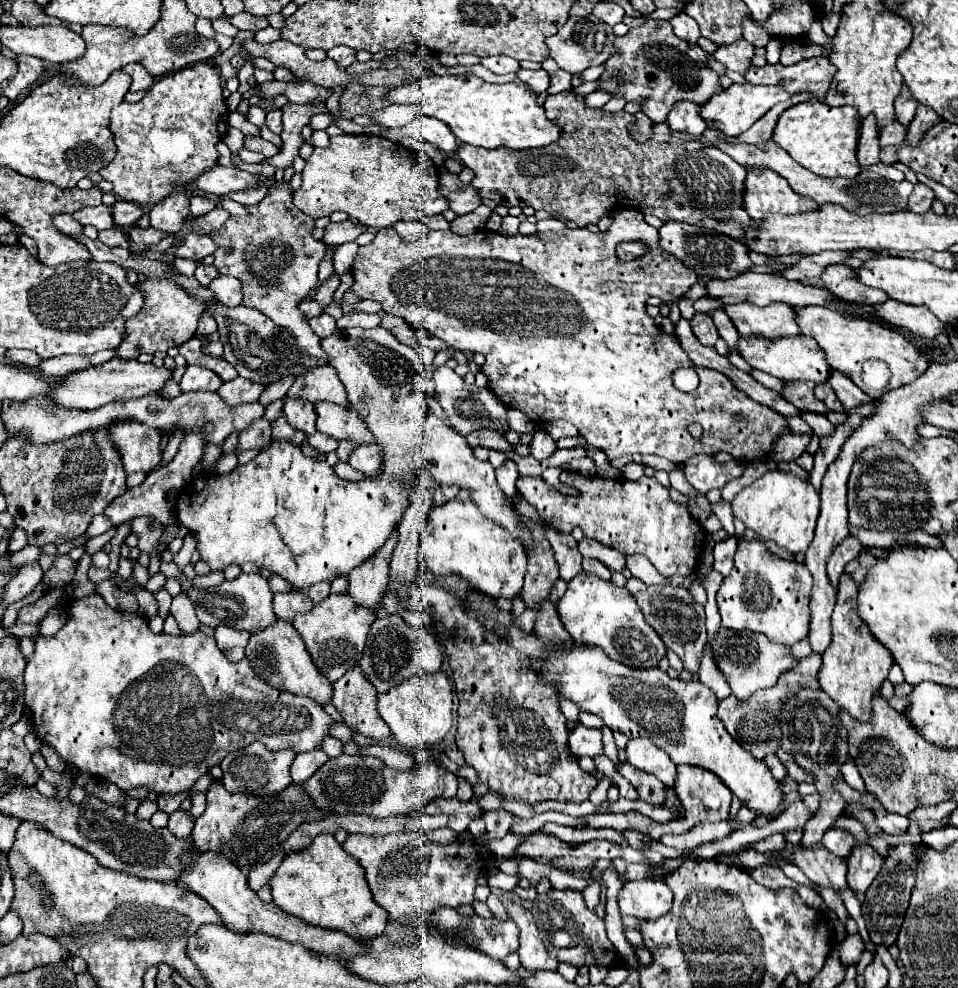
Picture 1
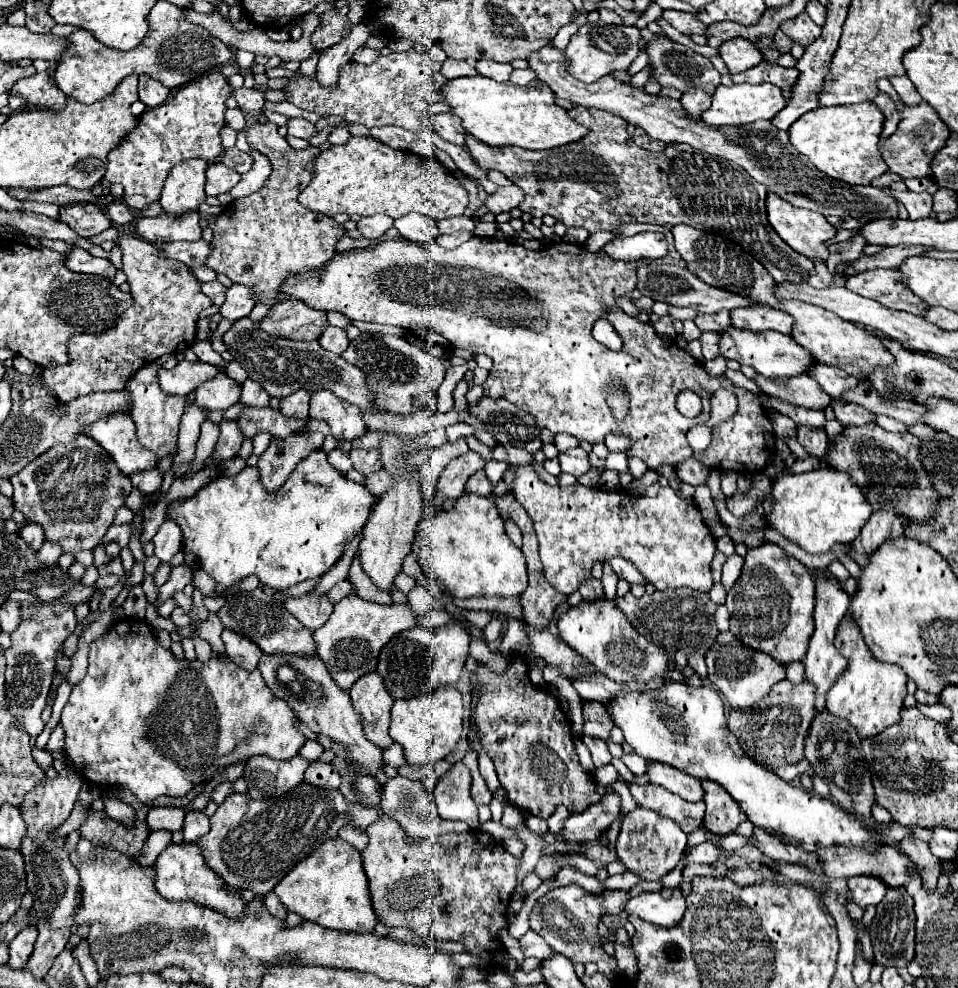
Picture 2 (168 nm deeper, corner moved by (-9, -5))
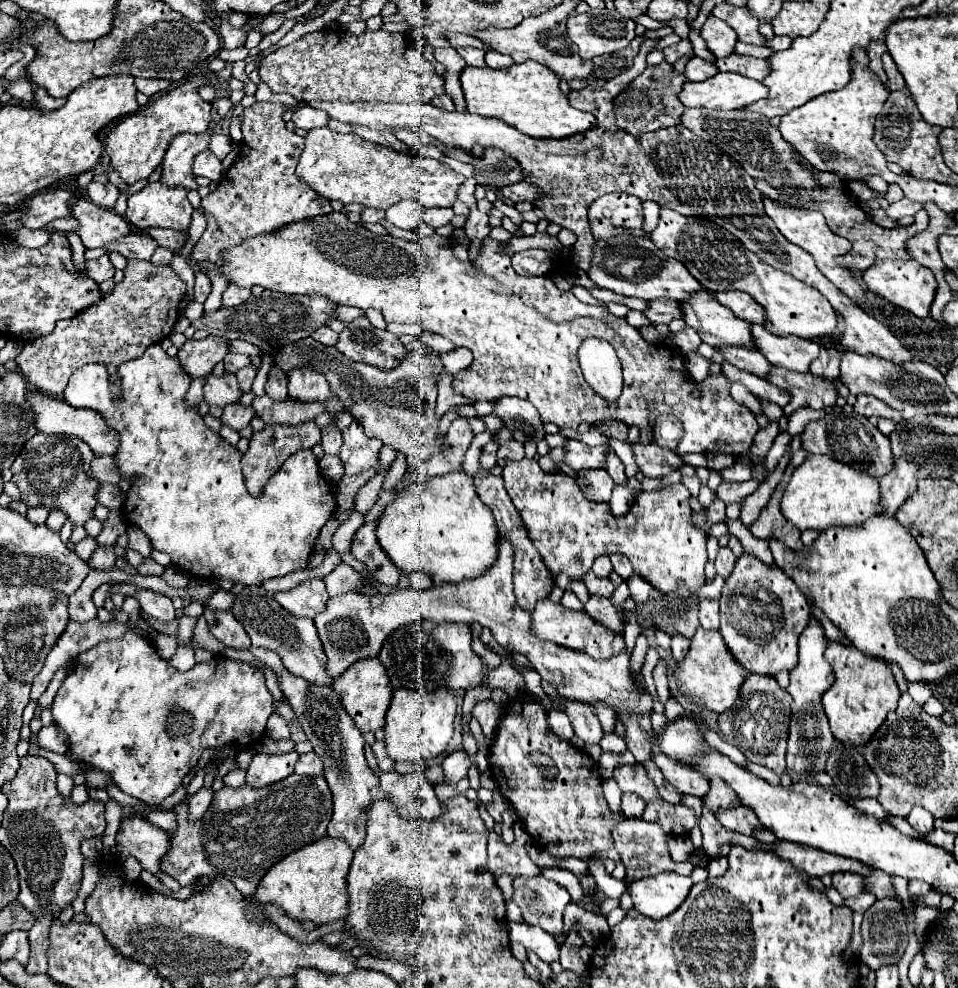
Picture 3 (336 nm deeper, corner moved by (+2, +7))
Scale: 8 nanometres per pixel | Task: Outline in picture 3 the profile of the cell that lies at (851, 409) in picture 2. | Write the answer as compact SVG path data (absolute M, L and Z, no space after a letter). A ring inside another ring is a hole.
M858 396L856 404L854 404L854 412L862 414L862 416L878 416L878 418L888 418L892 422L900 422L902 416L900 412L896 412L894 408L888 408L888 404L876 400L874 396Z

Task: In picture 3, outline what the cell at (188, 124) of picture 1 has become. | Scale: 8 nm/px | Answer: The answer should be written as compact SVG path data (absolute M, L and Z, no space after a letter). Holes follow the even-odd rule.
M196 76L192 80L186 80L184 84L176 86L174 90L150 100L150 104L126 118L122 118L112 132L106 134L104 138L104 150L108 152L112 164L116 166L116 172L120 178L128 184L134 184L142 178L148 178L156 166L162 162L164 152L170 144L170 140L176 134L182 132L192 132L192 134L202 134L210 126L210 110L212 106L204 102L198 94L198 88L208 84L204 76Z

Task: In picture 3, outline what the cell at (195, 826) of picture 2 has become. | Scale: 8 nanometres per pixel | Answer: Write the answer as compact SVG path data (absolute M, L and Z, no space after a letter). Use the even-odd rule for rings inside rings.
M202 788L200 792L196 792L194 796L188 798L188 804L190 804L190 816L196 820L202 816L204 810L208 810L210 802L214 798L214 790L212 788Z

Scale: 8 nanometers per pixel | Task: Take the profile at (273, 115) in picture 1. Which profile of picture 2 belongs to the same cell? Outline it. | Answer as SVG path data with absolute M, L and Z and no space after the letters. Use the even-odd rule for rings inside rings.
M289 118L285 126L287 126L287 132L289 132L291 136L303 138L303 140L309 140L309 138L317 132L317 130L315 130L315 126L313 126L311 122L303 120L303 118Z

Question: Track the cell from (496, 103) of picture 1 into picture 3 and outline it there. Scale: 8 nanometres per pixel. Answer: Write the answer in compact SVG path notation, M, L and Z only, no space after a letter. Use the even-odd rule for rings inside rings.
M528 60L504 70L464 68L462 90L466 96L466 110L480 116L494 116L506 120L510 126L534 138L568 138L596 128L596 116L580 112L570 106L568 96L560 90L560 78L546 66Z

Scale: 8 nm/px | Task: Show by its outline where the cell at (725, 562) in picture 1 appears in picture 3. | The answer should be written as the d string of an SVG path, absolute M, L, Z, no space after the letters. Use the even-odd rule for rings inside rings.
M726 546L726 548L720 548L720 552L718 552L718 558L716 558L716 572L720 574L720 576L730 576L732 574L732 570L734 570L734 564L736 564L736 556L732 554L732 550Z

